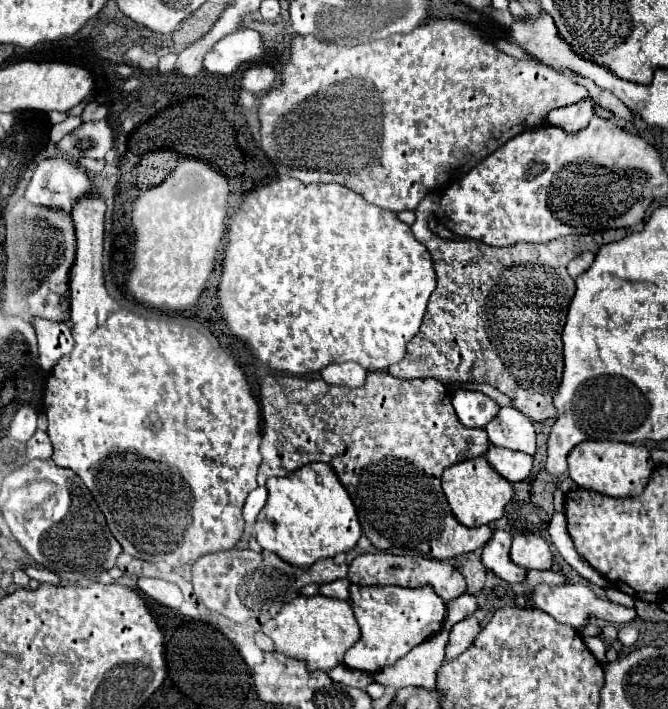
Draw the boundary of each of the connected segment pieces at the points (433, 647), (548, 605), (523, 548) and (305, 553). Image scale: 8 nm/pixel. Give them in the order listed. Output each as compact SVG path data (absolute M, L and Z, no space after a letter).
M442 628L436 636L430 636L414 650L410 650L398 664L382 668L374 674L374 680L388 690L400 690L404 686L434 688L436 674L444 664L444 648L448 644L448 632Z
M562 584L562 586L536 586L534 592L532 592L532 600L534 604L544 610L546 614L554 616L554 620L562 622L562 624L570 624L574 628L582 626L584 624L584 618L588 616L596 616L596 618L602 618L606 622L612 622L616 626L620 624L626 624L630 620L636 618L636 610L634 608L626 608L626 606L620 606L620 604L614 604L610 602L608 598L598 598L588 586L584 584Z
M518 534L512 540L510 558L514 564L522 568L536 568L536 570L550 570L552 566L552 552L550 544L538 534Z
M314 462L302 466L290 476L270 478L266 488L268 502L258 514L254 532L258 544L282 560L308 568L320 558L334 558L338 552L352 550L362 536L354 504L330 464Z

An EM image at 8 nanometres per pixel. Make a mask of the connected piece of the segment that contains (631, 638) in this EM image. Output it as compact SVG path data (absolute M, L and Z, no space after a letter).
M624 626L624 628L620 628L620 632L618 632L618 640L620 640L624 646L632 646L632 644L636 642L636 638L638 638L638 630L636 630L636 628Z

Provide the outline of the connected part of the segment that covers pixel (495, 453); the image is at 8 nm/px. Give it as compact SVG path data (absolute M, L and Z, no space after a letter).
M490 446L486 458L494 466L494 470L510 482L526 480L534 464L534 456L528 456L524 452L514 452L510 448L498 448L498 446Z

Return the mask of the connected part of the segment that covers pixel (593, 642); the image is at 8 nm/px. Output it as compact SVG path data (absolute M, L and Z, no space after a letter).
M586 638L586 646L598 658L600 664L606 664L606 644L600 642L600 638Z

